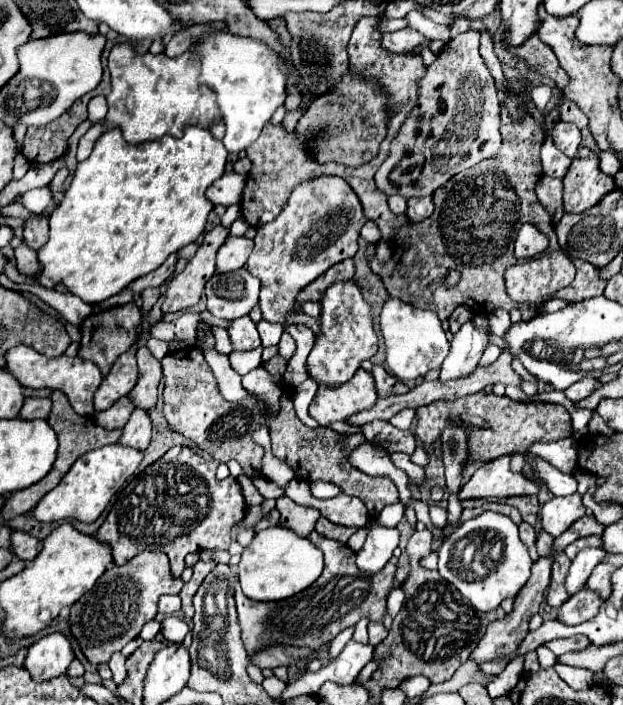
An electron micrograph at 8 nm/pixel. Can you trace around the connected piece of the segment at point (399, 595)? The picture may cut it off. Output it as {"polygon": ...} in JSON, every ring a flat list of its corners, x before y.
{"polygon":[[395,588,391,594,389,594,389,600,387,600,387,610,391,616,397,614,397,610,401,610,403,606,403,600,405,600,405,594,401,588]]}

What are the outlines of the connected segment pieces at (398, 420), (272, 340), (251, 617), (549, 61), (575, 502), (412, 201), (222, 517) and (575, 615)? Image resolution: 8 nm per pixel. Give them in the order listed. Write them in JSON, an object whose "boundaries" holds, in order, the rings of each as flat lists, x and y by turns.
{"boundaries":[[[406,408,401,410,395,416,393,416,389,420,389,422,399,429,408,430,412,424,414,417,415,417,415,410,411,408]],[[261,320,261,322,257,324,257,330,259,330,259,334,261,334,263,346,267,348,269,344,271,344,271,346,275,346,275,344,279,342,281,332,283,332,283,326,281,326,281,324,269,324,269,322]],[[311,532,309,540,323,550,325,570,319,576,319,580,307,590,283,602,253,602,245,598,239,583,235,584,235,602,237,602,241,632,243,632,241,638,249,654,269,644,293,644,293,646,319,648,325,642,331,642,347,626,355,626,355,622,361,616,367,616,369,620,375,622,383,620,385,600,389,590,373,588,373,574,357,568,355,552,351,552,341,542,323,538,317,532]],[[537,36,529,38,523,46,513,48,511,52,513,52,517,58,525,60,535,72,553,78,559,88,565,88,565,84,569,82,569,76,567,76,565,70,559,66,557,56,553,54,553,50,551,50,549,46,545,46]],[[579,494,555,496,541,508,541,526,553,538,561,536,575,520,585,516,585,506]],[[409,198,407,200,407,210,405,210,405,216,411,220,411,222,421,222,423,218,427,218,429,214,433,212,433,202,431,198]],[[171,448,161,460,127,482,95,538,111,546,115,564,125,564,143,550,163,550,169,556,173,578,181,576,185,554,203,548,229,550,231,528,245,516,247,506,235,478,215,478,217,466,219,462,205,462,191,448]],[[579,590,577,594,573,594,561,608,557,614,557,620,565,626,573,626,573,624,581,624,587,622,589,618,593,618,597,614,601,606,601,598,591,592,591,590]]]}

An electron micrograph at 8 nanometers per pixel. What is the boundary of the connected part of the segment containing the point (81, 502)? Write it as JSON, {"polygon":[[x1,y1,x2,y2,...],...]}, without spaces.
{"polygon":[[109,444,109,446,83,454,69,468,69,472,63,476,63,480,41,498,41,502,33,510,33,518,39,522,57,522,57,520,65,520,65,518,75,518,83,524,95,522,101,516,101,512,105,510,105,506,109,504,109,500,113,498,113,494,135,472,135,468,139,466,141,460,143,460,141,450,133,450,133,448,119,446,119,444]]}

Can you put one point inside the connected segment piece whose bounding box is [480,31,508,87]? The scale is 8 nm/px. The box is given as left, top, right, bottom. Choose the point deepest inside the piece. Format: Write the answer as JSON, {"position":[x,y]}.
{"position":[493,63]}

